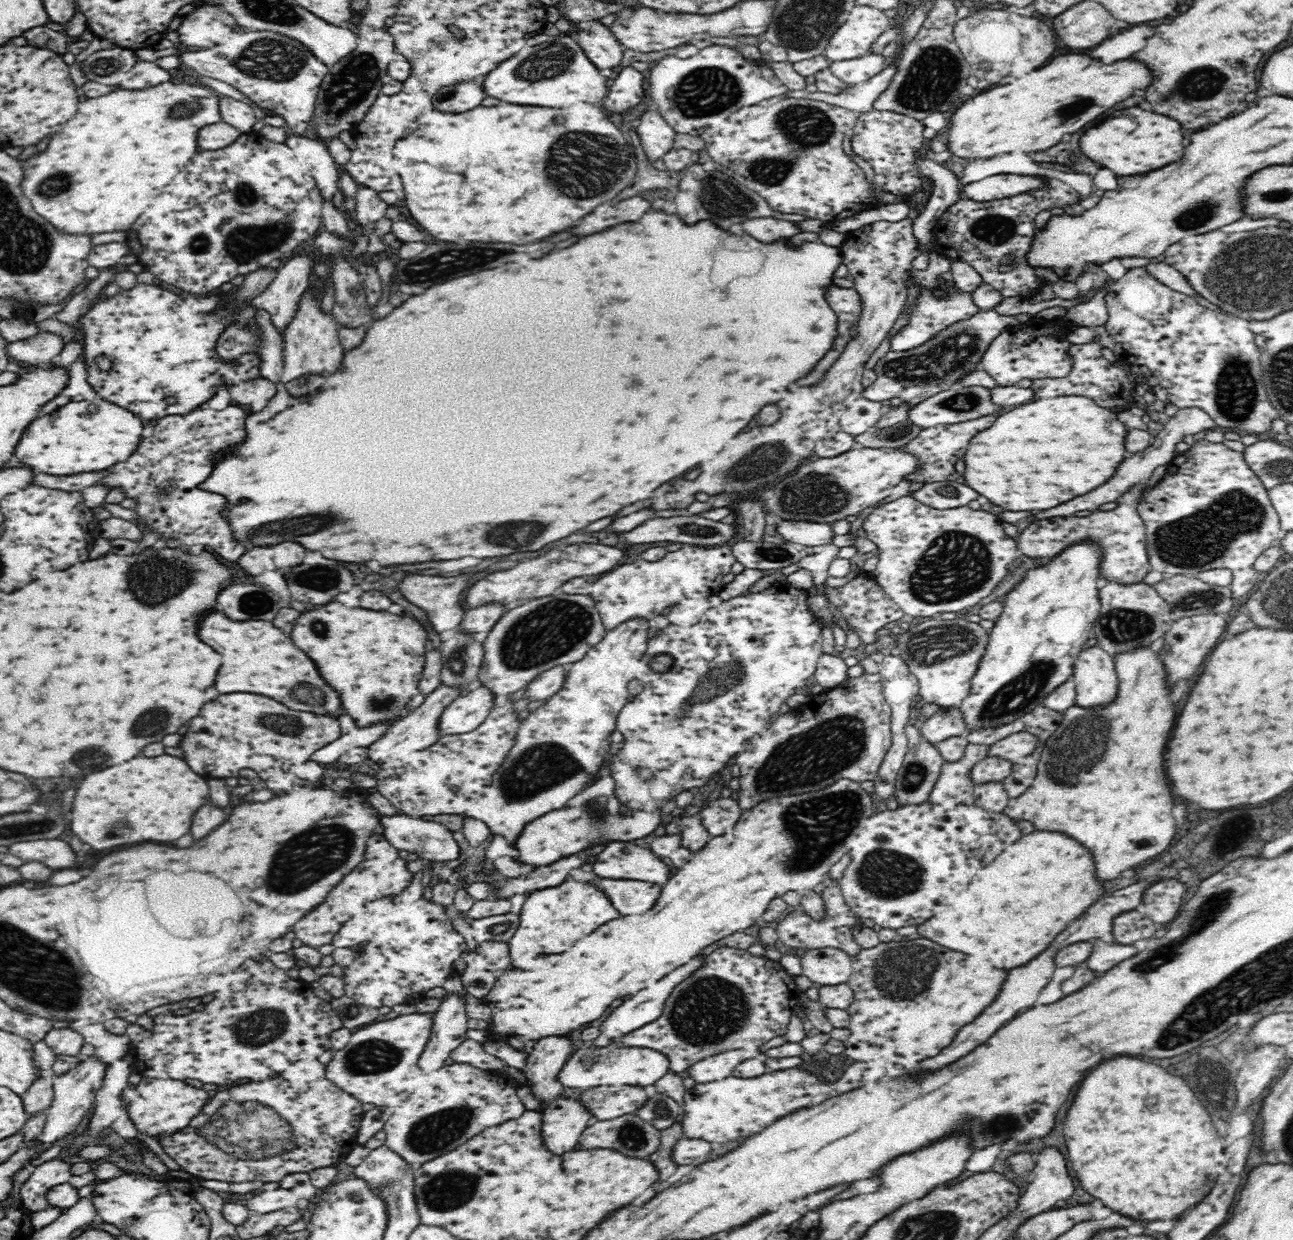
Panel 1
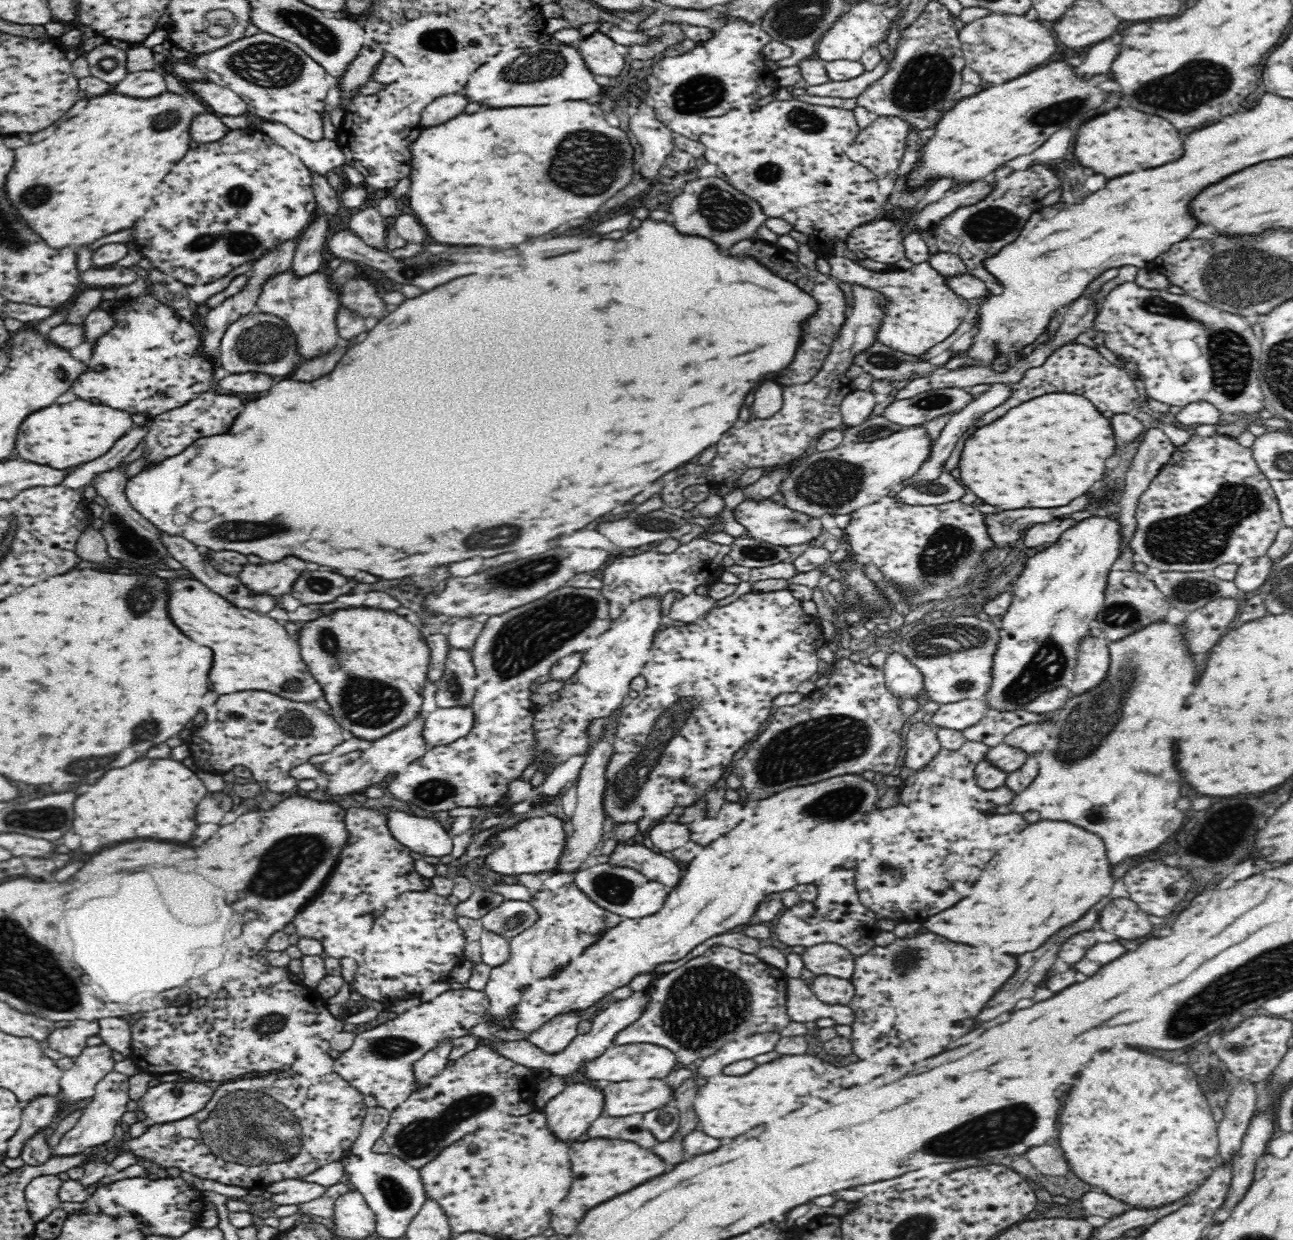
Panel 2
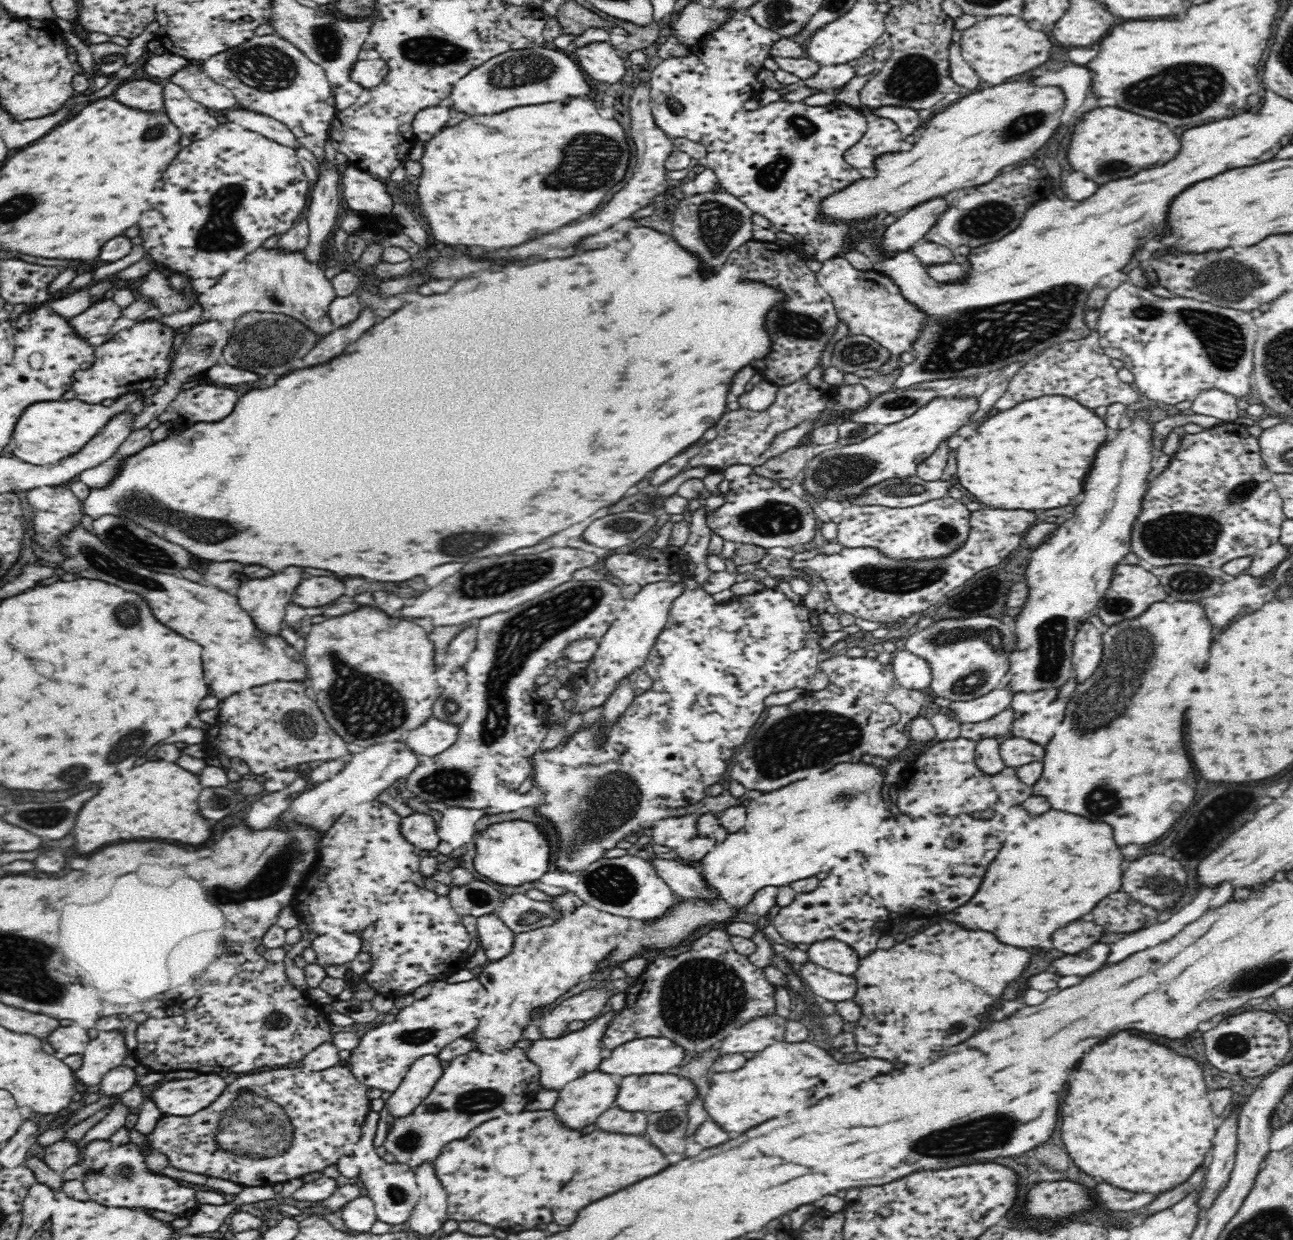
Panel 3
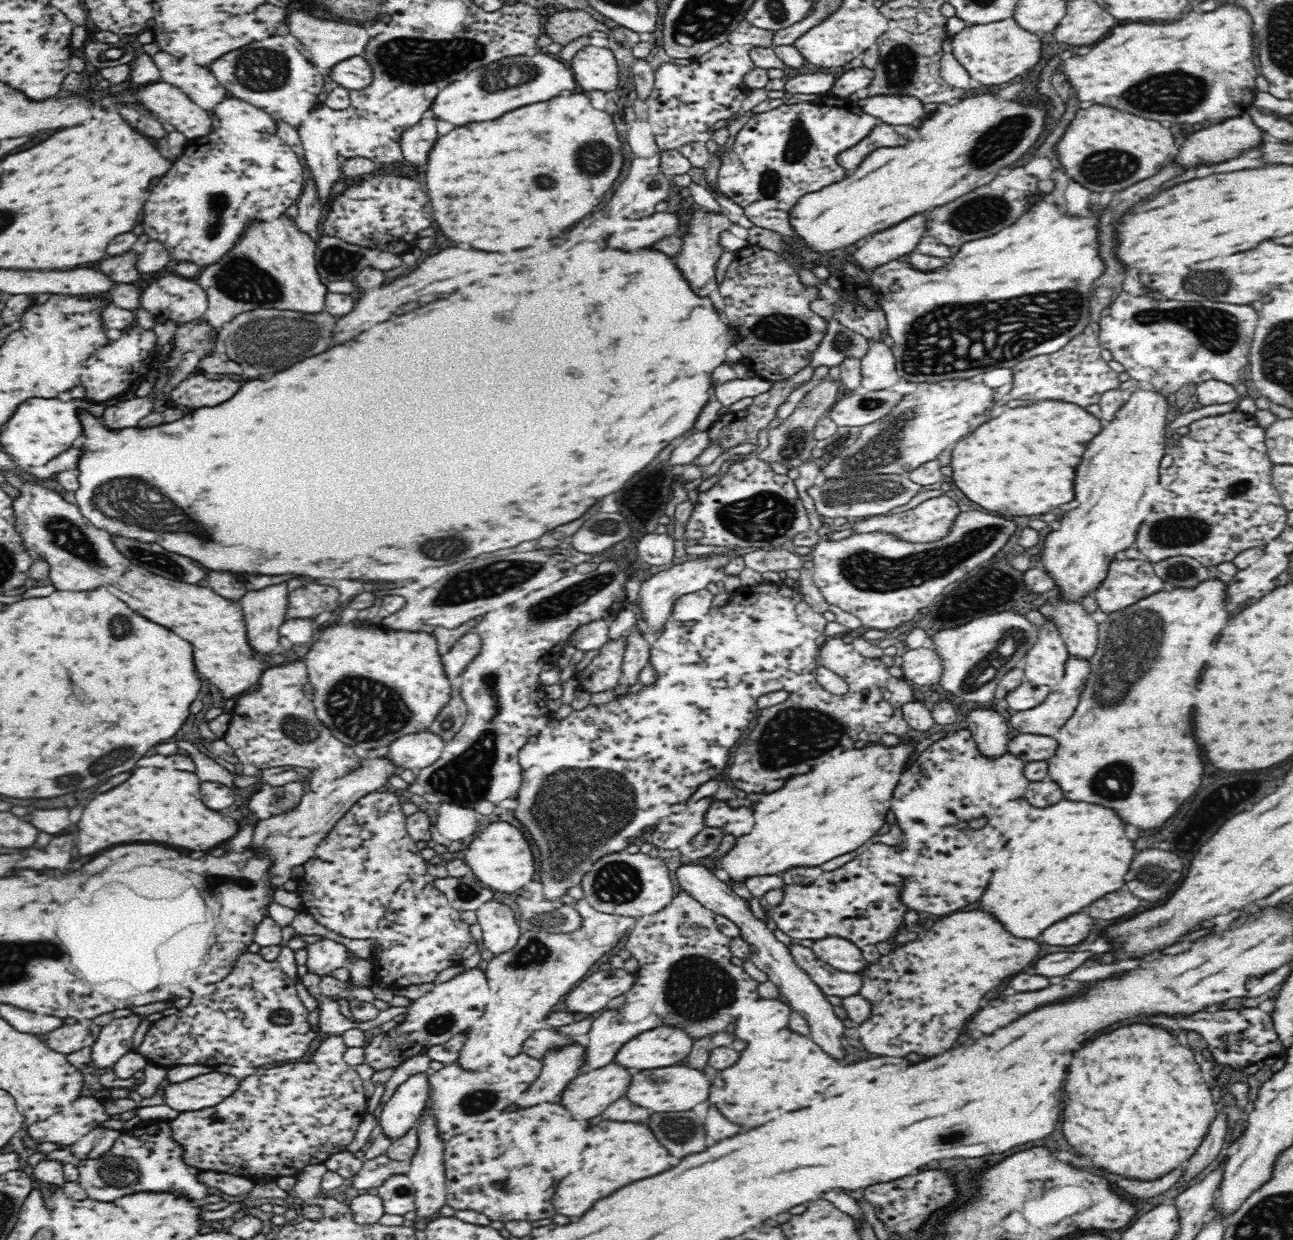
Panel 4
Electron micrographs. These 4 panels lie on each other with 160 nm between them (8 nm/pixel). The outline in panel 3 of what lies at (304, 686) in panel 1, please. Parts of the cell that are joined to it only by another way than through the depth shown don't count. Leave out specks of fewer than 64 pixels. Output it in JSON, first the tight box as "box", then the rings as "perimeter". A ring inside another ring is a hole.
{"box":[54,522,308,703],"perimeter":[[[78,522],[56,540],[54,550],[64,555],[58,566],[76,578],[96,578],[124,590],[140,594],[152,608],[154,616],[168,628],[192,638],[202,646],[204,680],[214,690],[220,703],[240,690],[262,686],[274,680],[308,682],[303,653],[296,652],[280,636],[264,636],[252,618],[238,606],[237,595],[230,596],[218,588],[204,586],[182,576],[160,574],[141,566],[124,562],[98,538]]]}

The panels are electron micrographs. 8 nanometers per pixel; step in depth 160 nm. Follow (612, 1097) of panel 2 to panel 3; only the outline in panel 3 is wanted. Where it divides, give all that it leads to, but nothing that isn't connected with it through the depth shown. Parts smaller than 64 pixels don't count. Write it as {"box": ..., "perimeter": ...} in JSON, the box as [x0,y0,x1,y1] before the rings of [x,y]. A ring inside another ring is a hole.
{"box":[616,1074,696,1112],"perimeter":[[[642,1074],[624,1076],[616,1104],[628,1112],[666,1112],[690,1104],[696,1098],[696,1086],[678,1074]]]}

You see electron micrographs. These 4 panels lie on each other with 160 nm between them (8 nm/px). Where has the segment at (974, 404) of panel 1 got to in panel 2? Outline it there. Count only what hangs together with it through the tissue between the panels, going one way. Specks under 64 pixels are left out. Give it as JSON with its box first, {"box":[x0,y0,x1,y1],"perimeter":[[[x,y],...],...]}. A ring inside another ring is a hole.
{"box":[880,388,973,427],"perimeter":[[[940,388],[920,393],[910,399],[896,399],[880,416],[903,427],[916,426],[946,412],[956,413],[973,401],[964,388]]]}

